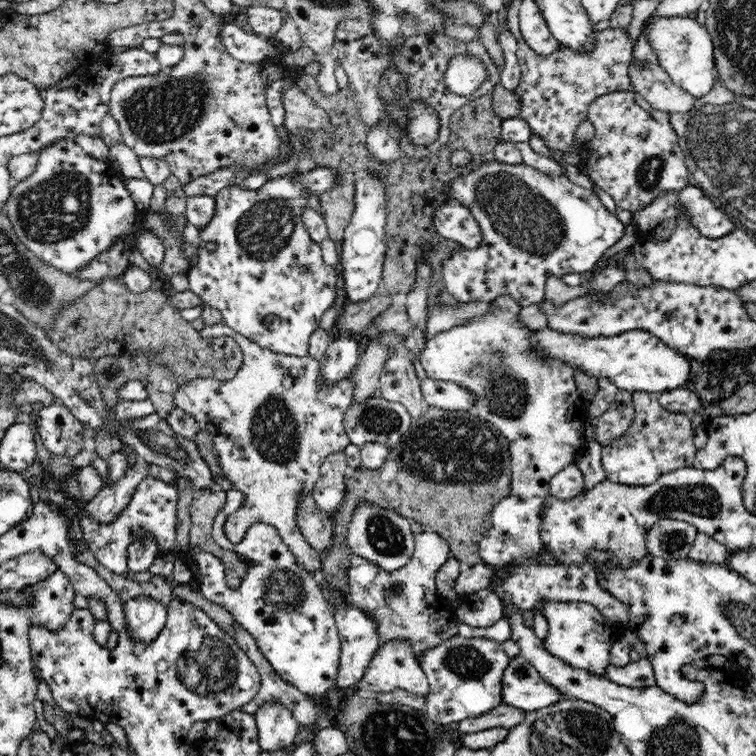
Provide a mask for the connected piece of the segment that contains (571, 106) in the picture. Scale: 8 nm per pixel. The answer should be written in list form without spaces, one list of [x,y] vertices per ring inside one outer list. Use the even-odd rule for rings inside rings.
[[[511,2],[502,13],[505,27],[517,40],[517,56],[521,66],[518,86],[513,90],[519,98],[521,107],[519,117],[523,118],[537,137],[546,141],[552,150],[574,152],[579,148],[574,140],[576,127],[587,118],[587,107],[596,98],[616,91],[632,91],[628,67],[634,61],[633,47],[625,29],[608,27],[597,34],[592,50],[575,52],[564,46],[556,53],[542,57],[526,44],[519,29],[520,4]]]

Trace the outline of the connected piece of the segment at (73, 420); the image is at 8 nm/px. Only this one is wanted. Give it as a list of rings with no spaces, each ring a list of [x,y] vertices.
[[[62,403],[43,406],[37,412],[37,430],[52,453],[73,457],[86,448],[81,423]]]

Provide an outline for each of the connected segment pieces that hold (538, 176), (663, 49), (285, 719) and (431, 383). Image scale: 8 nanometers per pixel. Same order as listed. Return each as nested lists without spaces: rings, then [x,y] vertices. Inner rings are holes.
[[[497,159],[481,162],[474,170],[450,181],[447,196],[454,204],[465,206],[481,230],[480,244],[470,250],[456,250],[442,266],[443,280],[449,294],[460,303],[494,301],[502,296],[514,298],[520,306],[530,306],[545,299],[548,278],[566,274],[592,273],[610,246],[628,233],[615,213],[606,209],[598,194],[572,182],[567,175],[550,175],[522,164],[505,164]]]
[[[694,16],[656,17],[643,30],[649,40],[659,65],[668,73],[672,82],[694,97],[708,94],[716,76],[714,45],[707,28],[699,24]]]
[[[280,701],[261,704],[253,717],[257,724],[262,752],[278,752],[294,745],[300,724],[288,707],[280,705]]]
[[[426,377],[420,382],[420,391],[429,407],[452,411],[456,416],[470,413],[468,408],[477,404],[477,398],[473,394],[452,381]]]

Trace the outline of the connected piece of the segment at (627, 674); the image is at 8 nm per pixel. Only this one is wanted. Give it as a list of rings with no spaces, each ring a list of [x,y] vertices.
[[[647,657],[630,661],[626,666],[617,667],[610,663],[603,670],[605,677],[612,682],[629,687],[649,687],[655,685],[653,666]]]

